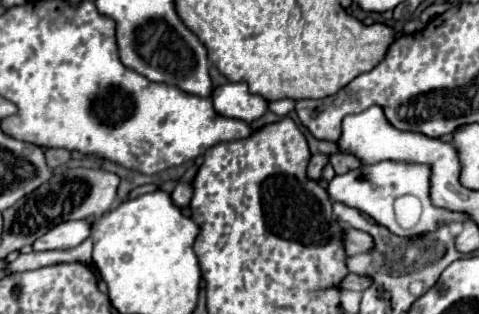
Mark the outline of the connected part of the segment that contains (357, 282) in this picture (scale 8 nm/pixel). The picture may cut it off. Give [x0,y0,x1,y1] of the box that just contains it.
[340,273,372,291]

